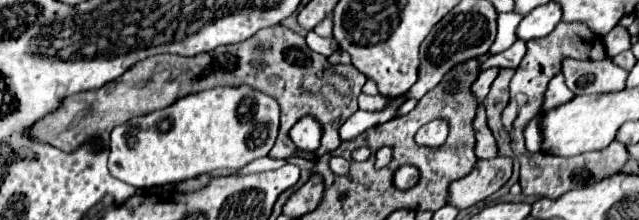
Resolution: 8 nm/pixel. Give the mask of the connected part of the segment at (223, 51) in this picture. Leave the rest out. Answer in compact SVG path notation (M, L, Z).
M270 26L240 44L220 46L212 52L204 52L192 58L172 54L146 58L106 86L66 98L56 112L38 120L30 132L38 140L54 144L66 152L74 150L88 138L98 136L102 136L102 140L108 144L112 128L126 124L136 116L162 110L188 94L204 92L216 86L248 84L250 88L272 96L280 104L280 132L272 152L268 154L270 158L286 158L288 132L304 116L312 116L322 124L322 140L314 156L324 156L340 146L338 128L358 110L356 98L362 92L364 82L366 76L354 70L352 64L338 64L332 68L322 54L310 52L302 36L284 26Z

